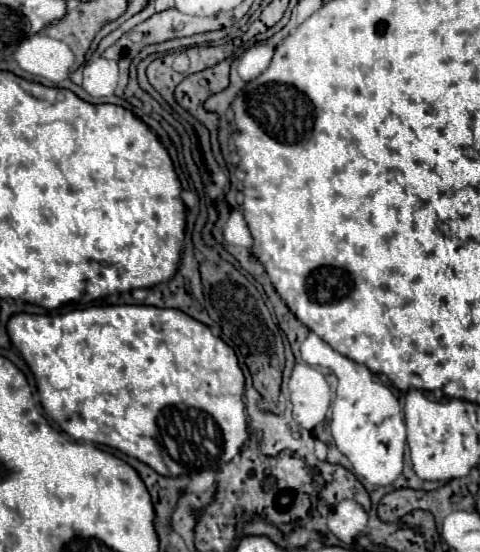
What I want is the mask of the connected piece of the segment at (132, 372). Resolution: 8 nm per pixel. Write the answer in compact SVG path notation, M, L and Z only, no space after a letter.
M89 306L83 310L73 310L67 314L57 316L41 316L41 314L15 314L7 324L9 336L13 346L21 352L25 362L29 364L31 372L37 380L37 390L41 404L45 412L57 422L57 426L67 432L75 440L103 444L121 450L127 456L133 456L157 470L159 474L165 474L169 478L175 476L191 476L195 472L215 472L219 466L229 464L243 448L245 442L249 442L249 428L247 428L247 410L245 410L245 376L239 368L239 360L221 338L213 336L211 330L197 322L195 318L169 308L155 308L155 306Z

